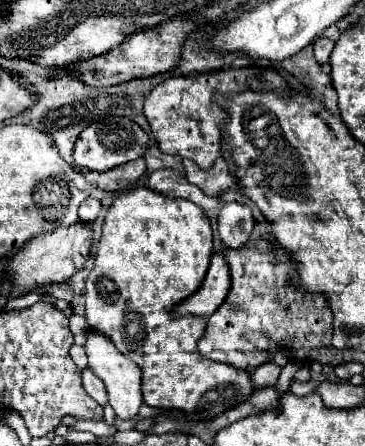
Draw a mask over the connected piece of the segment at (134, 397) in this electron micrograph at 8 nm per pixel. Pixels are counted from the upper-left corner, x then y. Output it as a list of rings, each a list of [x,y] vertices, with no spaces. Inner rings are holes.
[[[87,330],[87,342],[85,342],[87,358],[89,358],[89,368],[103,380],[109,396],[109,404],[115,410],[115,416],[121,420],[133,420],[143,404],[141,396],[141,370],[137,364],[133,364],[125,354],[117,352],[113,342],[103,336],[97,330]]]

